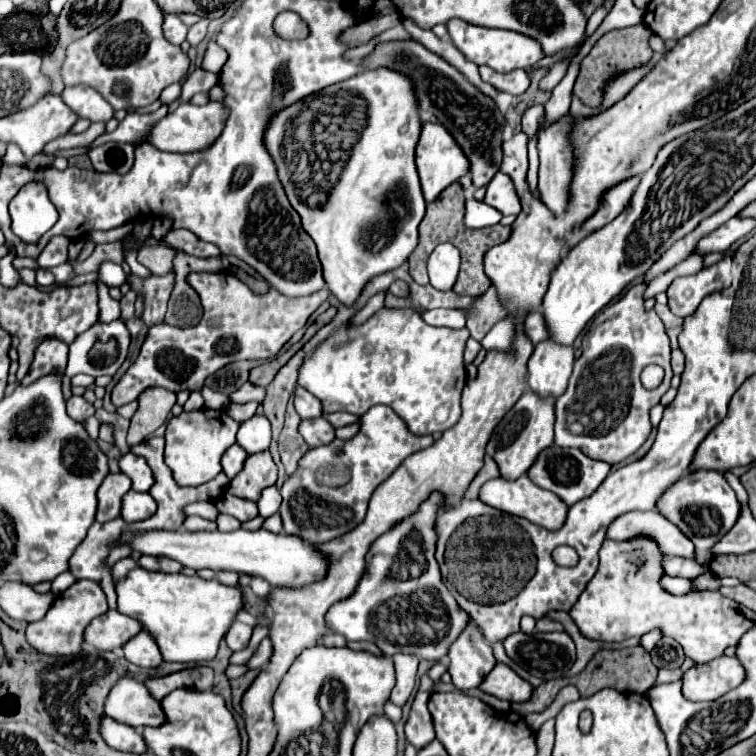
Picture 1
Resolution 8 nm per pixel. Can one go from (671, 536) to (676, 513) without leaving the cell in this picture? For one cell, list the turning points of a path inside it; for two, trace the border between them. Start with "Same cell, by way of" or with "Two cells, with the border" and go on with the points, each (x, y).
Two cells, with the border (655, 509), (666, 520), (680, 528), (693, 542), (695, 546), (694, 559)

